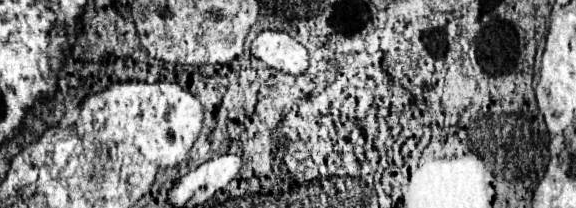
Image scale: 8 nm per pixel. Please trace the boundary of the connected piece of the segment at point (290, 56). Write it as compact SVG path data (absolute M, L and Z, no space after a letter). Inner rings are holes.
M261 31L251 43L251 55L277 71L291 75L303 73L309 65L307 49L285 31Z

